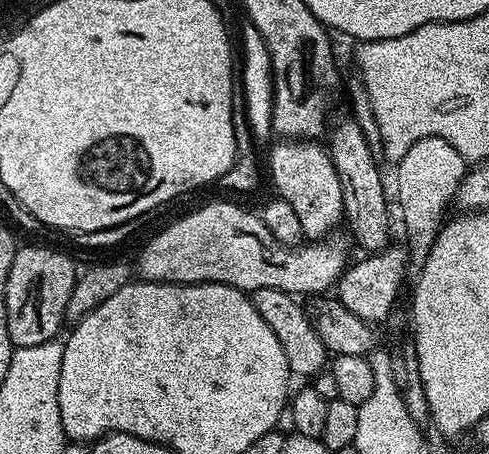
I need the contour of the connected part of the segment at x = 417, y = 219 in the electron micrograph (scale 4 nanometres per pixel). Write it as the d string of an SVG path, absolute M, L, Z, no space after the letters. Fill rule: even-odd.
M423 138L419 142L415 142L415 146L411 146L411 150L407 150L407 154L403 154L403 158L396 161L397 168L397 200L395 196L395 204L401 207L401 216L405 219L405 232L409 235L408 247L414 248L418 254L424 254L429 251L433 245L433 237L441 231L443 227L443 219L441 215L445 212L445 207L451 204L456 197L461 179L465 177L467 171L467 162L459 154L459 150L455 150L455 146L451 146L451 142L447 142L443 138Z

